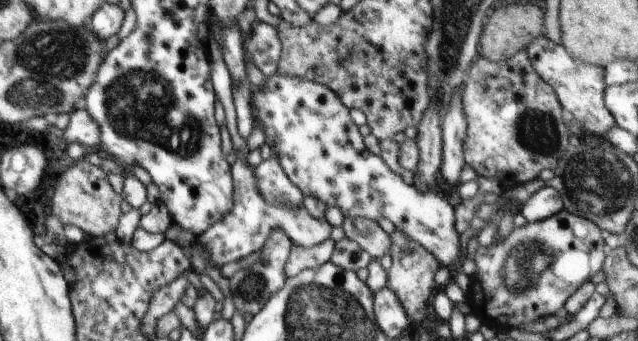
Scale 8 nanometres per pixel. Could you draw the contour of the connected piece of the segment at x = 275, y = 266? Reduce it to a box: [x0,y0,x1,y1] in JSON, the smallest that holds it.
[229,228,292,315]

